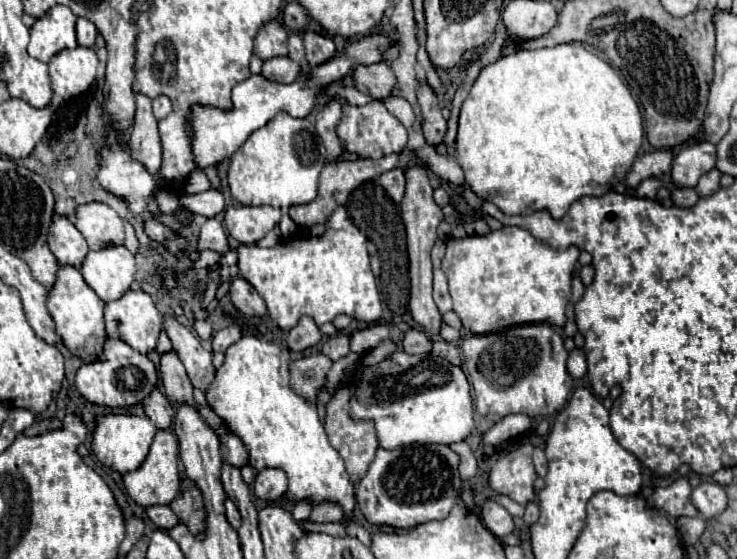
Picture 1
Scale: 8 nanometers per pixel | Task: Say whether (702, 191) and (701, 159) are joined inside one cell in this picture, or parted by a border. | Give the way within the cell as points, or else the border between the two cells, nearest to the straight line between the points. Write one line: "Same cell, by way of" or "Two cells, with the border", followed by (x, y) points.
Two cells, with the border (694, 188), (697, 186), (697, 183), (700, 181), (700, 178), (702, 176), (705, 176), (705, 173), (708, 173), (711, 169), (716, 168)

